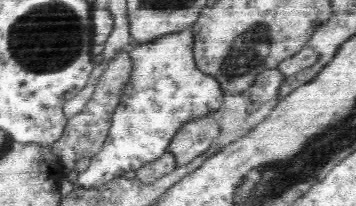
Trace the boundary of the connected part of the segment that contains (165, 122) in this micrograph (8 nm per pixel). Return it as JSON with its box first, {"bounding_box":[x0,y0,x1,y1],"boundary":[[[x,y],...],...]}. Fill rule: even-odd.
{"bounding_box":[75,30,225,186],"boundary":[[[186,30],[129,48],[132,61],[130,78],[114,109],[106,140],[96,156],[90,159],[88,168],[78,174],[75,179],[77,186],[102,186],[124,172],[136,172],[158,160],[168,151],[182,124],[210,115],[222,106],[225,93],[218,79],[204,74],[197,67],[193,42],[192,32]]]}

